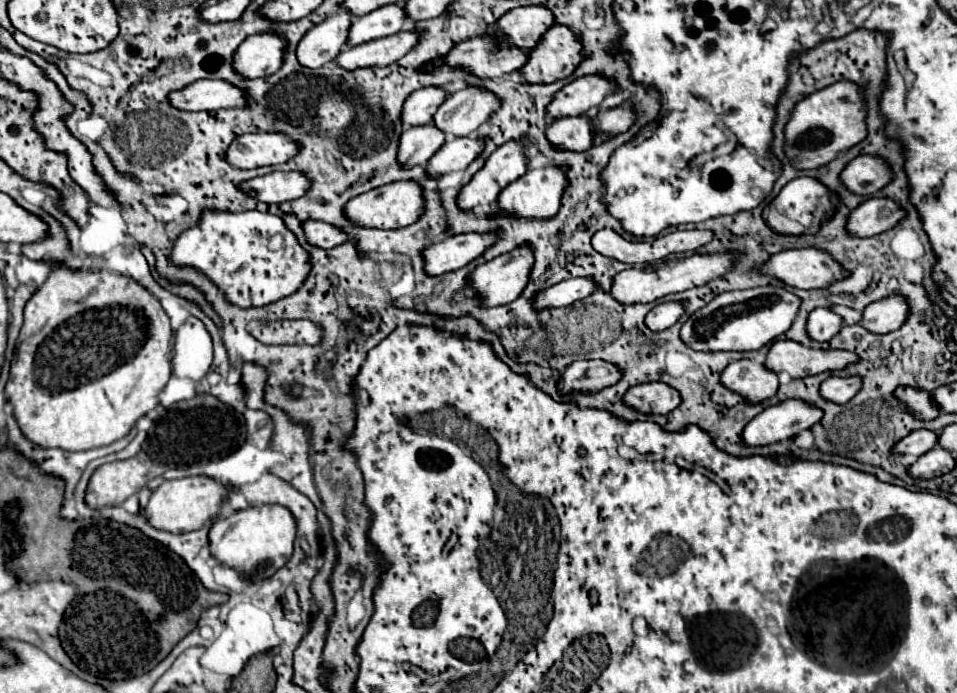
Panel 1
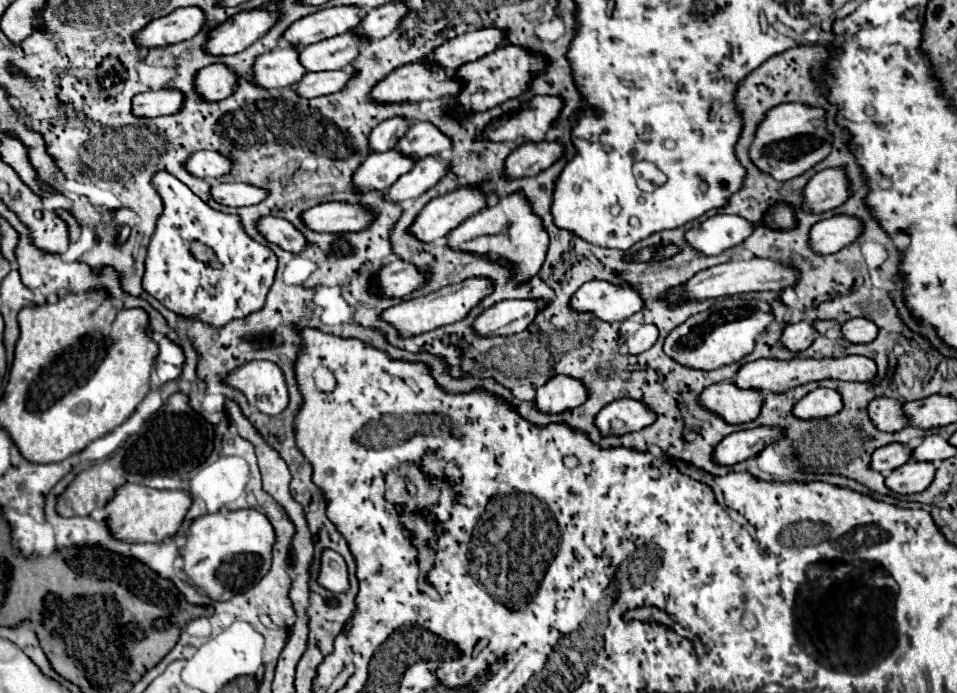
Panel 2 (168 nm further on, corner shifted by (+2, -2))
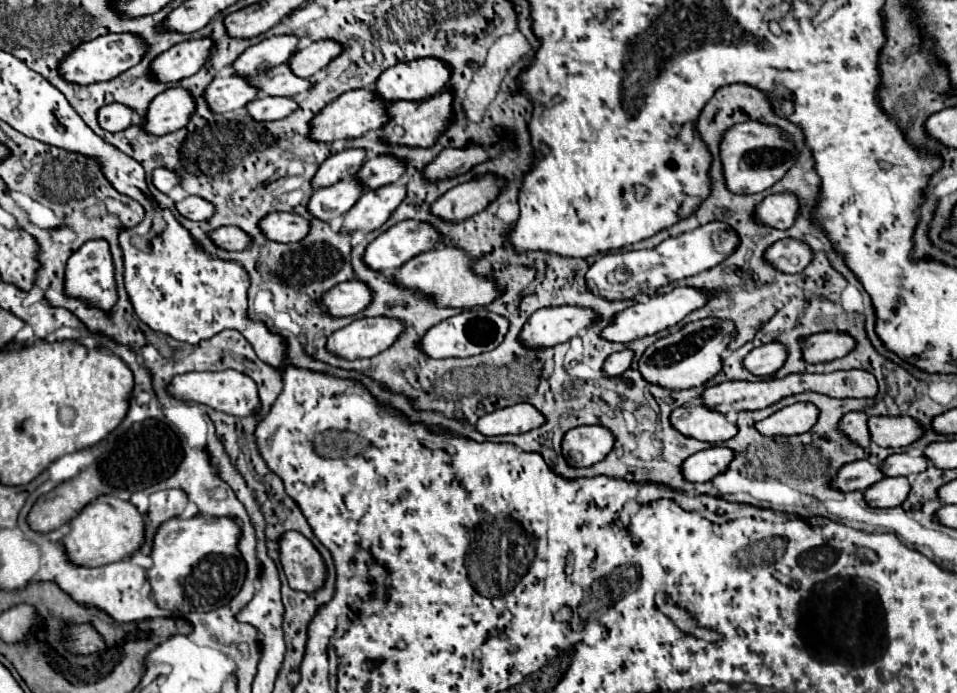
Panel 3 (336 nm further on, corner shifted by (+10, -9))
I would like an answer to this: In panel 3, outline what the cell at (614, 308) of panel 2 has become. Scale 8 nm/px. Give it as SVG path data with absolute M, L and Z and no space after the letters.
M577 305L543 307L535 311L525 323L521 331L521 343L531 349L565 343L567 339L581 335L599 319L601 315L591 307Z

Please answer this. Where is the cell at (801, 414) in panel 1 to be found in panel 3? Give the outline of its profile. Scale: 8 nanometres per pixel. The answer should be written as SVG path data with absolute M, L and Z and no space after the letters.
M715 445L715 447L703 449L695 455L691 455L689 459L685 459L683 475L685 475L685 479L689 479L693 483L705 483L705 481L711 481L717 475L725 473L733 459L735 459L733 449Z

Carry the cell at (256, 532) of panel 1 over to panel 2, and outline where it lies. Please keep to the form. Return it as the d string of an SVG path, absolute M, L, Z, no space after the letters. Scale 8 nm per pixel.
M219 510L199 516L189 526L189 536L181 548L183 572L193 586L213 602L247 592L271 566L271 546L275 542L273 526L257 510Z

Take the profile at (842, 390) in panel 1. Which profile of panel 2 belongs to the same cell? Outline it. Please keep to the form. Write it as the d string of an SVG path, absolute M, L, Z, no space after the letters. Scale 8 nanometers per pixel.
M817 388L803 396L793 406L793 416L799 420L815 420L815 418L829 418L843 408L841 396L829 388Z

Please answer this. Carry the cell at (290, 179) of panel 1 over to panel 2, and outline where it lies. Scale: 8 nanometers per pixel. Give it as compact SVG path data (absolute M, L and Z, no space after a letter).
M211 182L209 194L221 206L231 206L231 208L259 204L267 196L263 188L255 188L251 184L215 184L215 182Z

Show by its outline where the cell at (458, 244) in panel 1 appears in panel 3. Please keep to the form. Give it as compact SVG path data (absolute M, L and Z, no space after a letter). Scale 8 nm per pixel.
M351 279L347 283L339 283L325 295L325 307L329 307L329 315L345 317L357 315L369 307L373 301L373 291L361 279Z

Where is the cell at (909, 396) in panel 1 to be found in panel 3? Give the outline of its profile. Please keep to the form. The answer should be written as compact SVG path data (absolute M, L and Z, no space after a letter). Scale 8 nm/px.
M863 411L847 413L841 419L841 431L845 431L855 443L861 443L861 447L871 445L871 435L869 435L869 427L867 427L867 413L863 413Z

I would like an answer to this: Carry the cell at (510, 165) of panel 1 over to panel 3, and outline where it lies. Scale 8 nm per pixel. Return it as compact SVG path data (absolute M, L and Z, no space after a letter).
M405 219L381 233L365 251L365 263L375 271L395 271L419 253L441 243L441 231L425 221Z

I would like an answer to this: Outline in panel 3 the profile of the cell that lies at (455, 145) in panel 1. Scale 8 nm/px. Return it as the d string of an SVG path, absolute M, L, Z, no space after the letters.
M389 183L379 189L365 191L365 199L345 215L343 231L373 231L379 229L391 213L401 205L401 201L407 197L407 187L403 183Z

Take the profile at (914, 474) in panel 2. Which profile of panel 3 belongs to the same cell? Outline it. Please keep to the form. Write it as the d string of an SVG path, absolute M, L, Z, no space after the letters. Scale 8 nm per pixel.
M883 477L865 491L865 499L871 507L899 507L909 491L911 483L905 477Z

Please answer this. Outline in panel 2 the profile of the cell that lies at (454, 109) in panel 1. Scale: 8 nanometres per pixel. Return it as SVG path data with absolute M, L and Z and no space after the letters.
M417 122L415 126L411 126L397 144L397 150L405 152L405 156L413 156L413 160L437 156L447 152L449 148L451 140L429 122Z

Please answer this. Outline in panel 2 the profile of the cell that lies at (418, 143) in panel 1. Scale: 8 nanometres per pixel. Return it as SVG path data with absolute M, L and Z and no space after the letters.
M389 150L383 154L371 154L363 160L361 168L353 174L353 188L357 194L371 190L387 190L399 176L413 168L413 160Z

